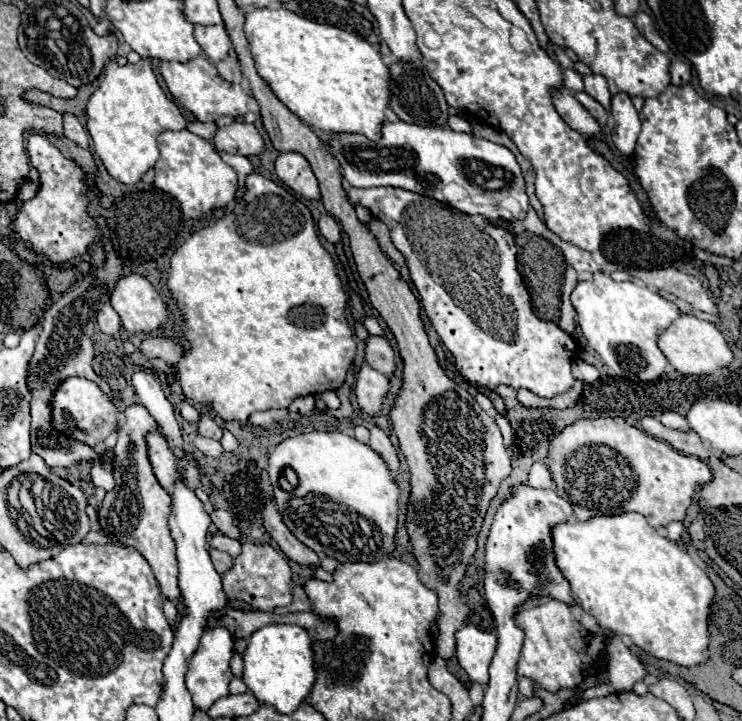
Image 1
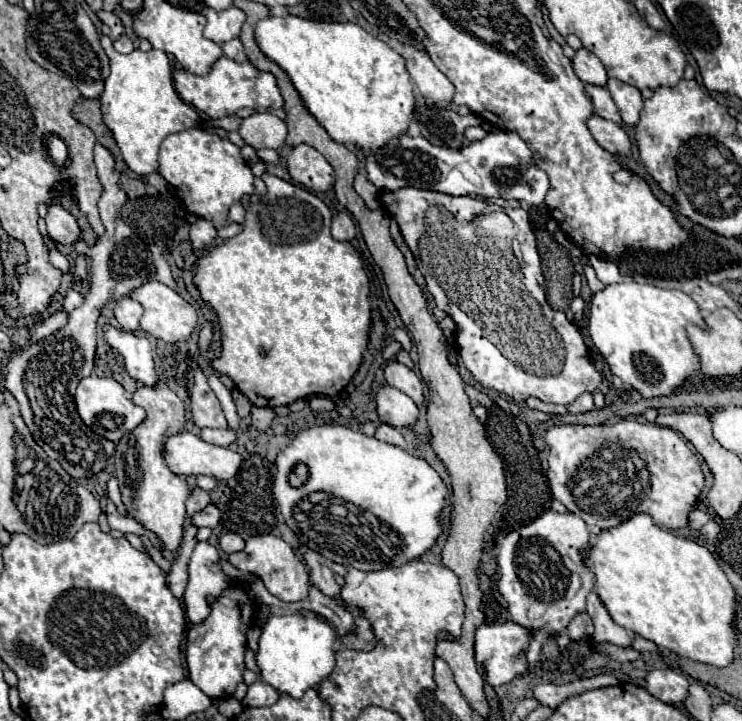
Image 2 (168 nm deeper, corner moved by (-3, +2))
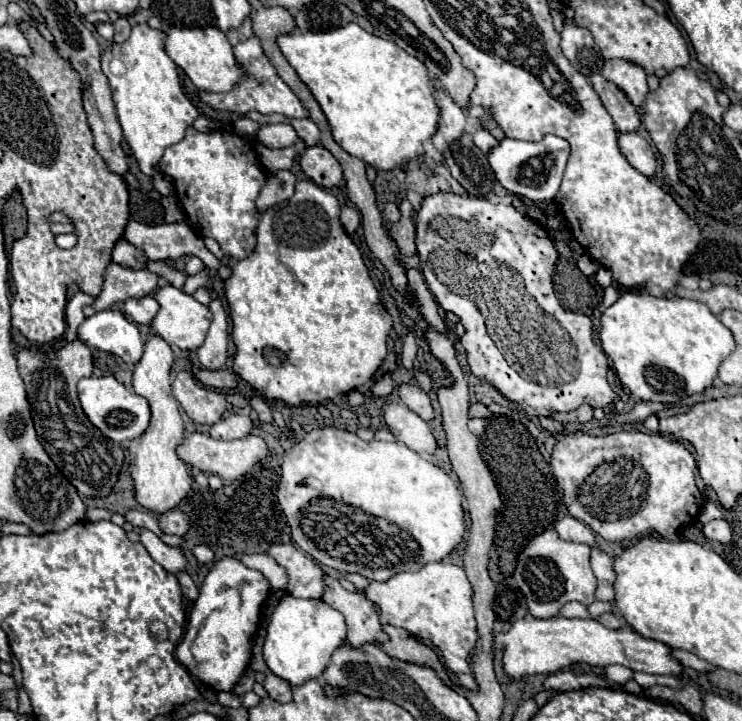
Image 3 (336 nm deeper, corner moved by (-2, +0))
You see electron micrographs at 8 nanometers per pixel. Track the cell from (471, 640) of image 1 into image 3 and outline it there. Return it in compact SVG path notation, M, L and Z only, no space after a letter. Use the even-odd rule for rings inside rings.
M521 618L507 632L495 632L493 640L503 646L503 670L513 680L523 680L531 674L555 674L575 662L591 666L621 664L633 672L647 674L679 674L681 664L671 658L671 648L657 640L647 640L633 632L629 626L609 630L597 620L567 620L567 618Z

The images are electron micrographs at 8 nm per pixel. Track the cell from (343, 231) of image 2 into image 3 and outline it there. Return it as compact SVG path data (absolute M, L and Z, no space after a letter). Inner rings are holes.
M351 206L341 208L341 226L343 226L343 230L345 230L347 234L353 234L353 232L357 230L359 222L361 222L359 210L355 210L355 208L351 208Z

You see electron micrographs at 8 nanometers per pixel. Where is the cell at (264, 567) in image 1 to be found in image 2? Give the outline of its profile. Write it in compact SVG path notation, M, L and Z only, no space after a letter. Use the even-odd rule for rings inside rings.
M260 534L260 536L252 536L246 540L246 548L240 552L234 552L228 556L228 560L240 568L240 570L250 570L256 572L260 576L260 580L266 584L266 588L278 596L284 602L296 602L296 600L304 600L308 596L310 590L310 576L306 572L306 566L302 564L302 560L296 556L294 548L290 544L286 544L282 538L276 538L272 534Z

